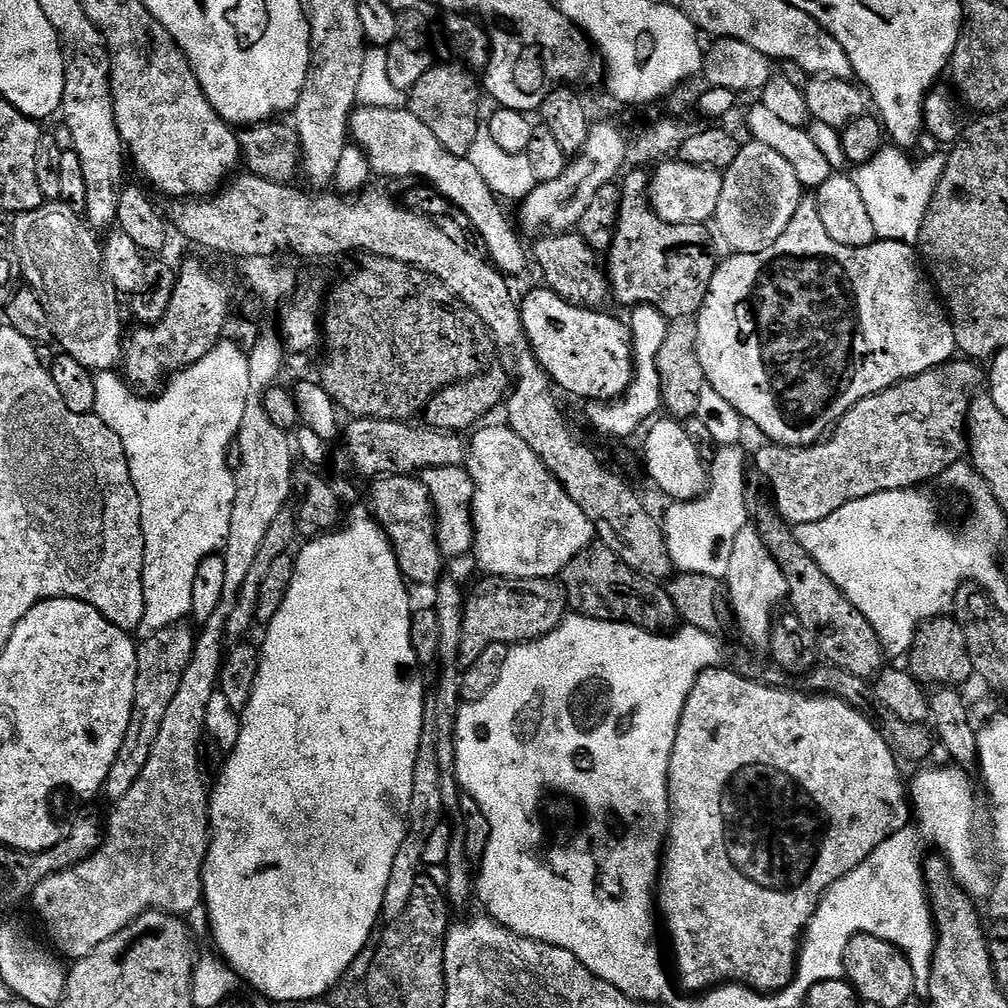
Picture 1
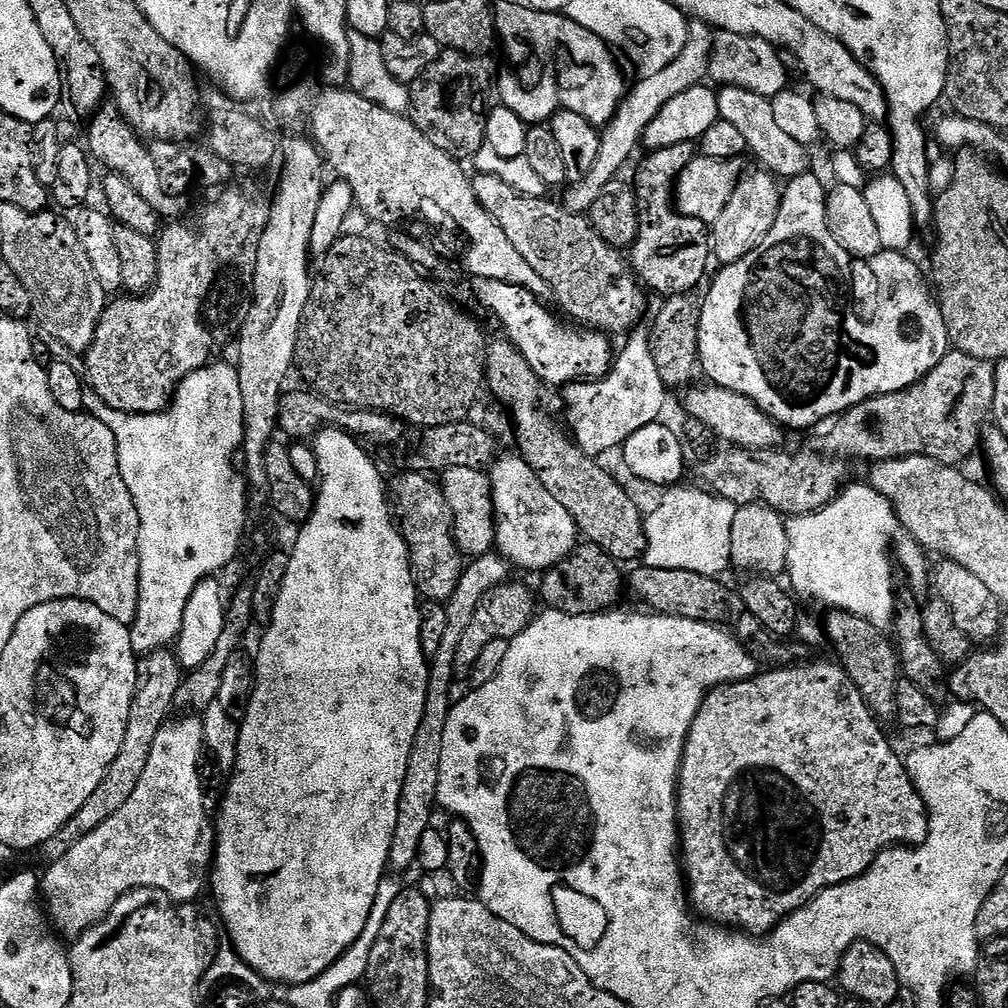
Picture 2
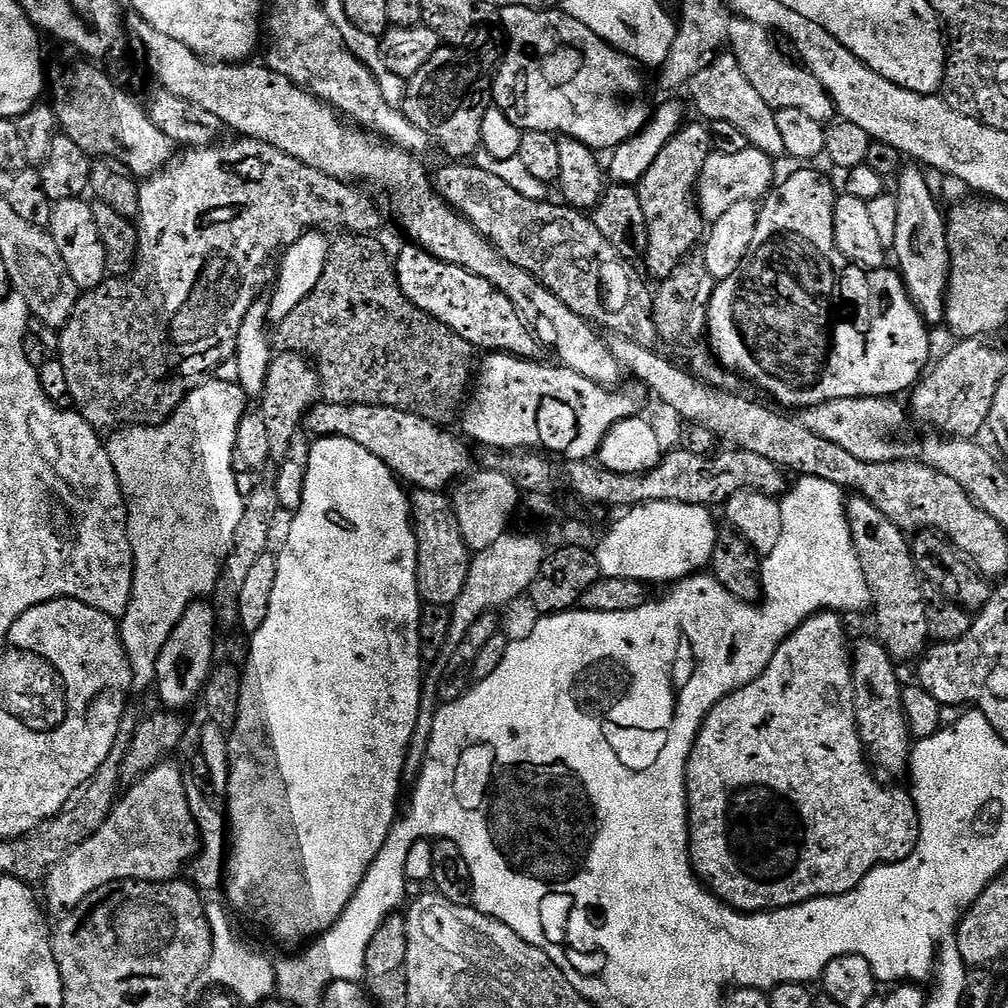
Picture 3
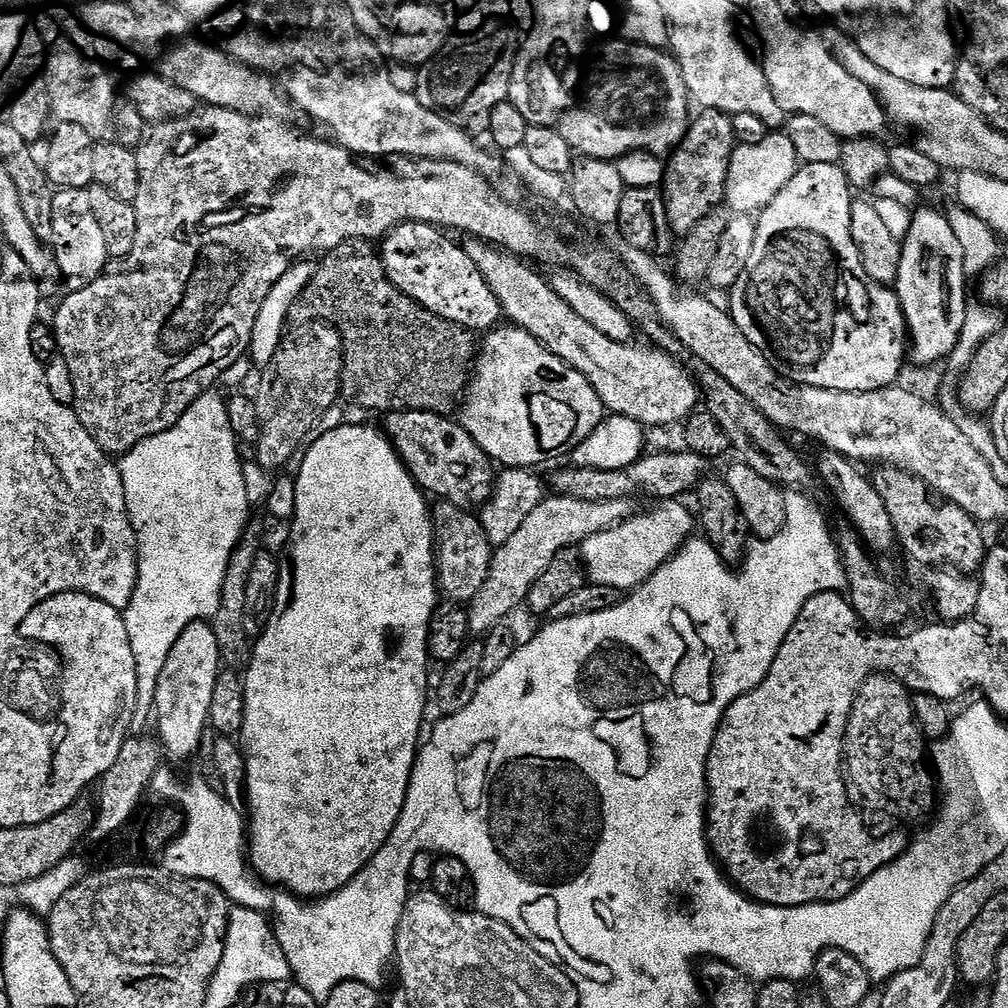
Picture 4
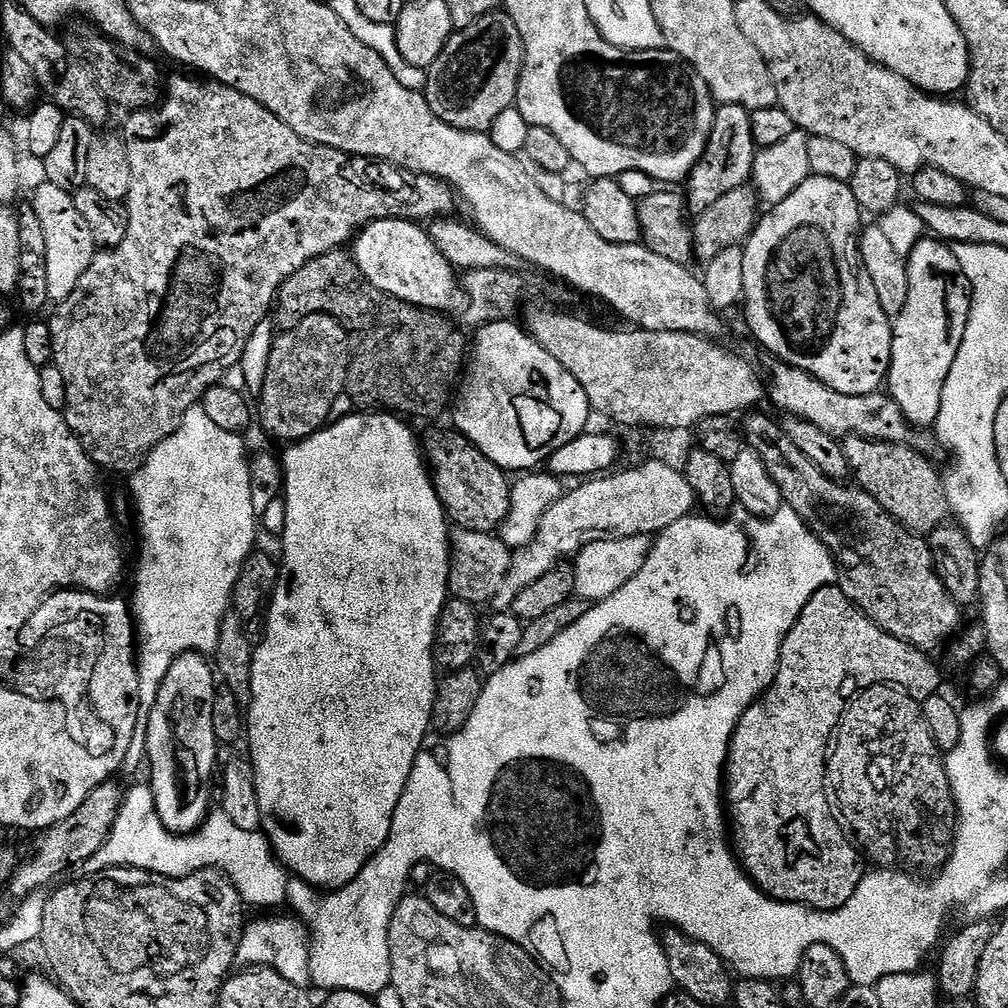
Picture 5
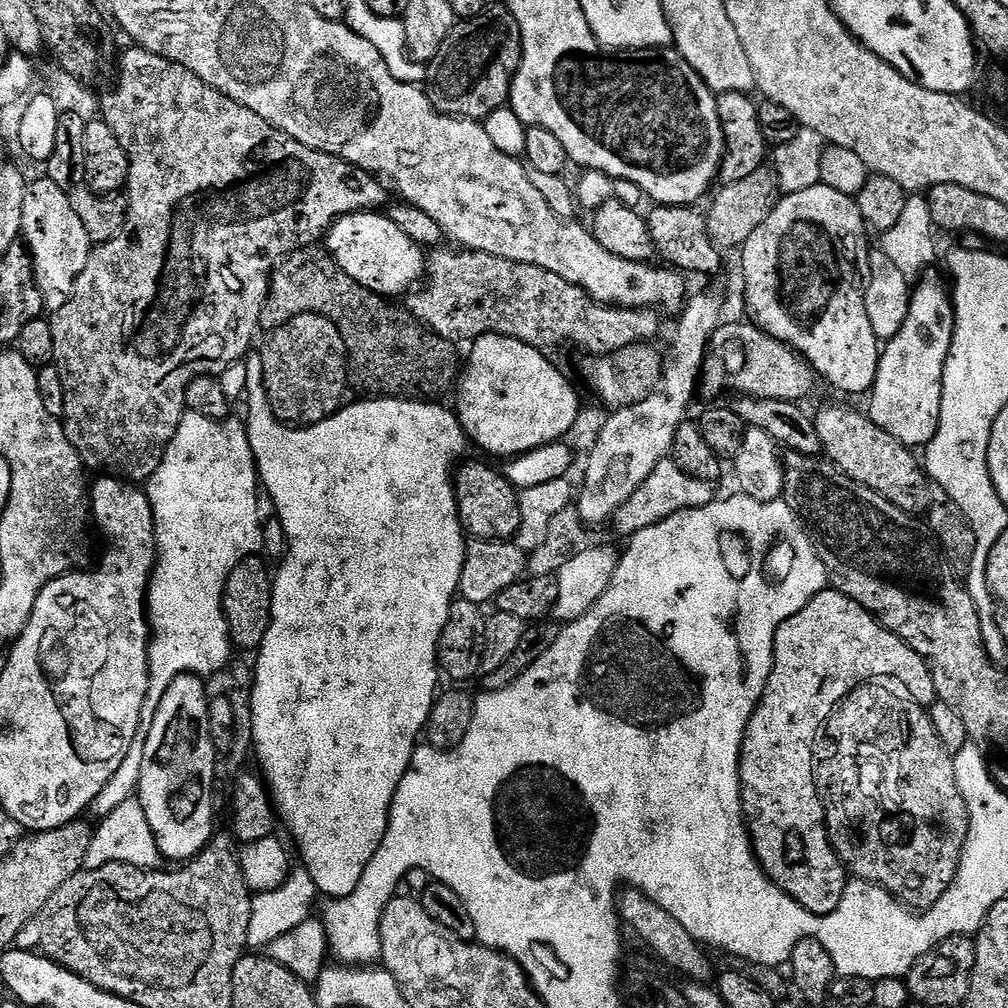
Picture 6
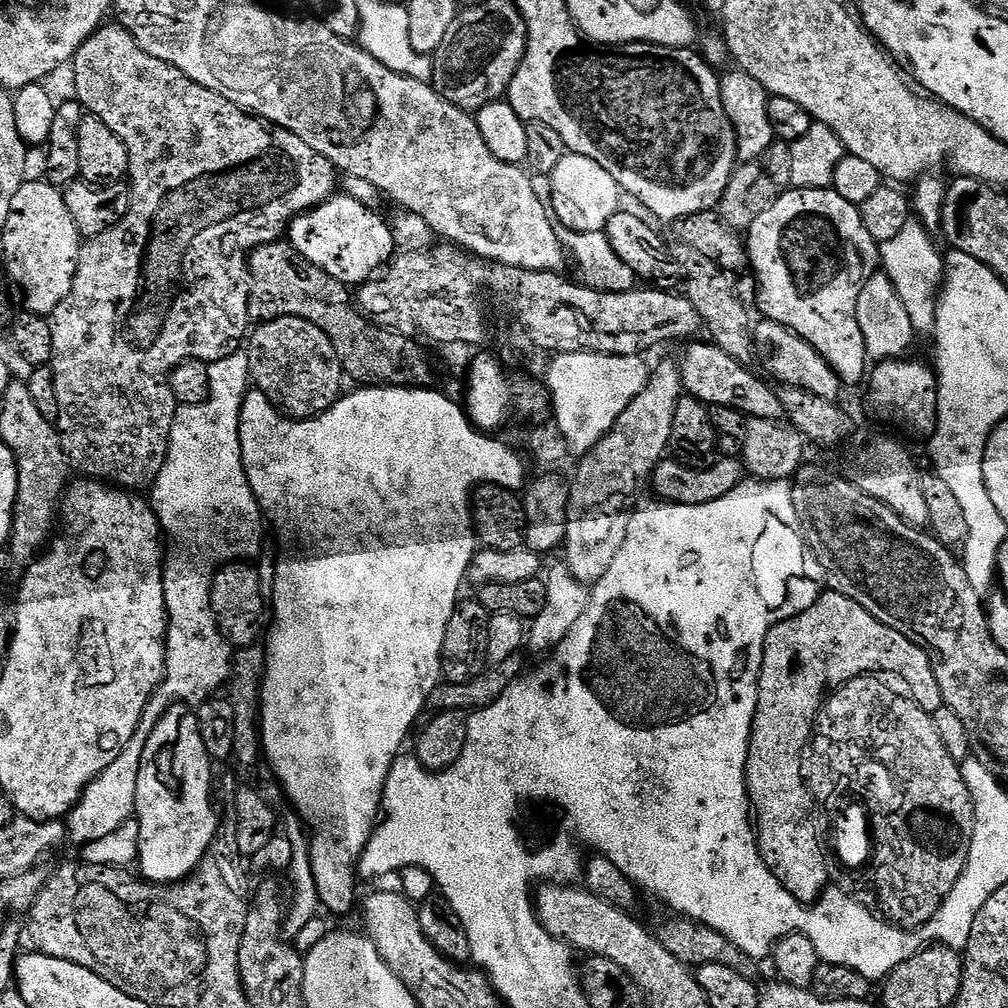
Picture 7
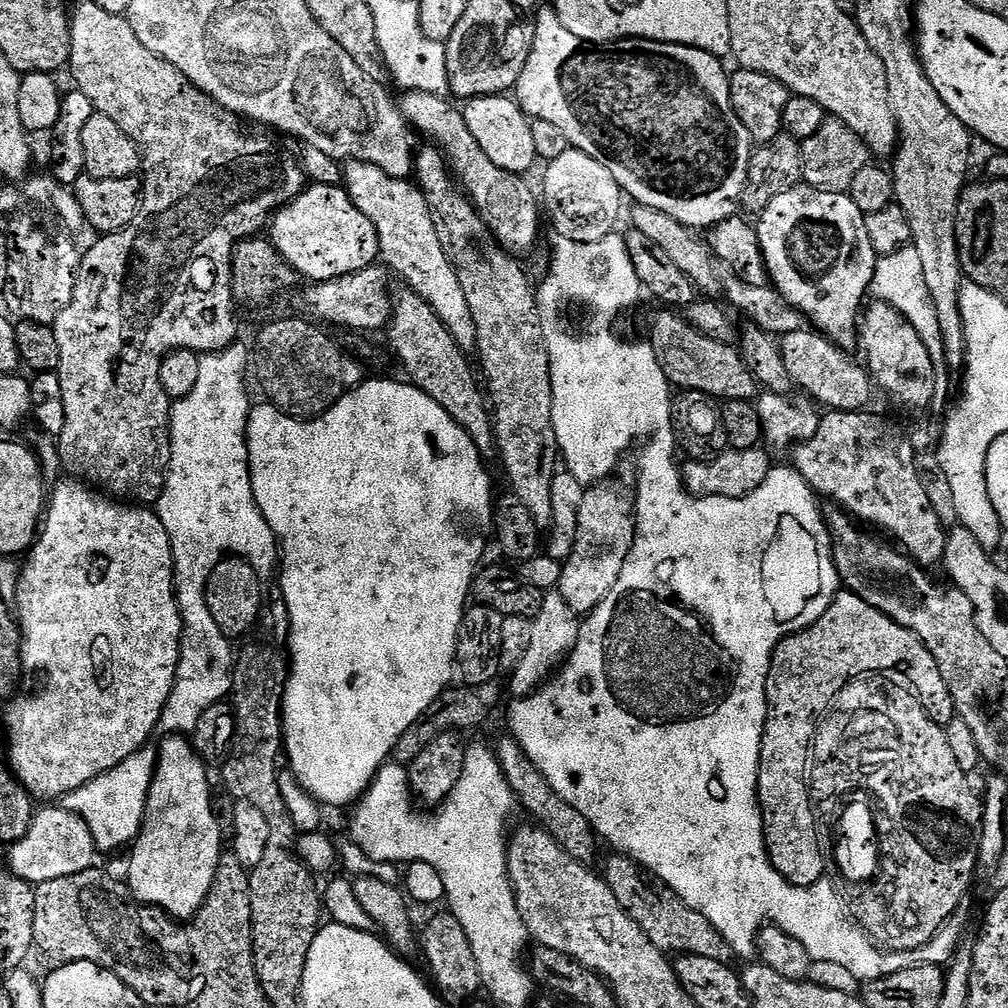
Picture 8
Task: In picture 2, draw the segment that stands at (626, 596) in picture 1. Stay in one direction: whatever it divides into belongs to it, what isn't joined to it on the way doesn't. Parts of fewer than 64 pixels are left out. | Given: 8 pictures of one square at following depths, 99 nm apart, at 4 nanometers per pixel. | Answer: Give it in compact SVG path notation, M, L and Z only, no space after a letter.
M581 543L562 562L543 573L538 596L553 612L565 612L571 616L598 616L617 607L620 595L625 595L626 580L613 560L596 544Z

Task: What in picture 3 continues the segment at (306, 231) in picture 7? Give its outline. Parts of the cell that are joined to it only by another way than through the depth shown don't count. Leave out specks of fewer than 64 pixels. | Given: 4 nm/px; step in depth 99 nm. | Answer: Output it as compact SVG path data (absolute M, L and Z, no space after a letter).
M416 250L412 257L404 256L398 260L398 275L413 304L441 320L447 328L463 334L477 349L511 352L525 358L535 353L532 351L536 348L536 340L516 309L517 301L486 278L476 276L457 264L439 260L424 250Z

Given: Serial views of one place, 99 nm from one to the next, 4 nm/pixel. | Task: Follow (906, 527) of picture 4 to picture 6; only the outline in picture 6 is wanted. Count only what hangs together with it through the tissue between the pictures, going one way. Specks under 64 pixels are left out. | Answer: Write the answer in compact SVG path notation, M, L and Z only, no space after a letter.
M840 406L824 408L818 414L815 413L813 420L825 457L852 481L874 490L911 516L918 516L918 513L921 515L928 510L931 503L930 484L921 461L917 458L917 455L915 458L913 455L915 453L909 447L875 425L865 413L861 412L860 414L848 408Z

